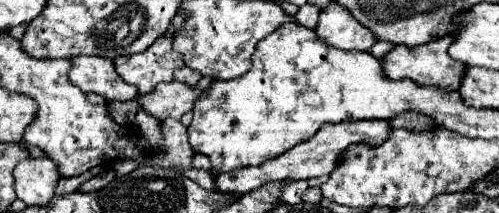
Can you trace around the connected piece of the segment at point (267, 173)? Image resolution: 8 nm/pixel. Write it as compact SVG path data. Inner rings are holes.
M345 121L341 125L323 125L323 129L319 129L319 133L315 133L311 139L295 145L287 153L275 157L273 161L265 161L263 165L257 165L257 167L249 165L247 169L235 169L235 173L219 173L215 177L215 189L219 193L223 191L223 193L245 195L245 193L259 189L261 185L273 183L273 181L299 181L299 179L329 175L335 169L337 159L347 149L347 145L369 143L375 147L387 139L389 131L391 131L391 127L387 121Z

